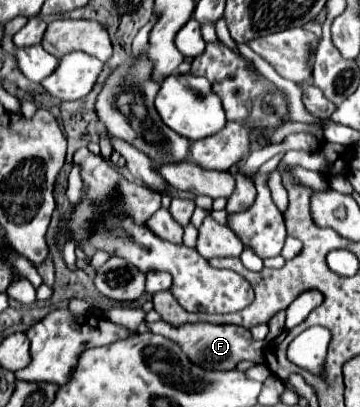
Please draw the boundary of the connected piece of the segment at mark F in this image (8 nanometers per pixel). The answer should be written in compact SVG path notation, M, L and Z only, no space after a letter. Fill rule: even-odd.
M155 322L155 324L147 324L151 332L161 334L169 340L173 340L175 344L179 344L179 348L187 354L187 358L203 368L203 370L235 370L239 362L243 360L255 360L257 352L259 352L259 362L263 362L263 342L253 340L251 332L241 328L241 326L231 326L231 324L209 324L209 322L197 322L197 324L183 324L183 326L173 326L169 322Z

